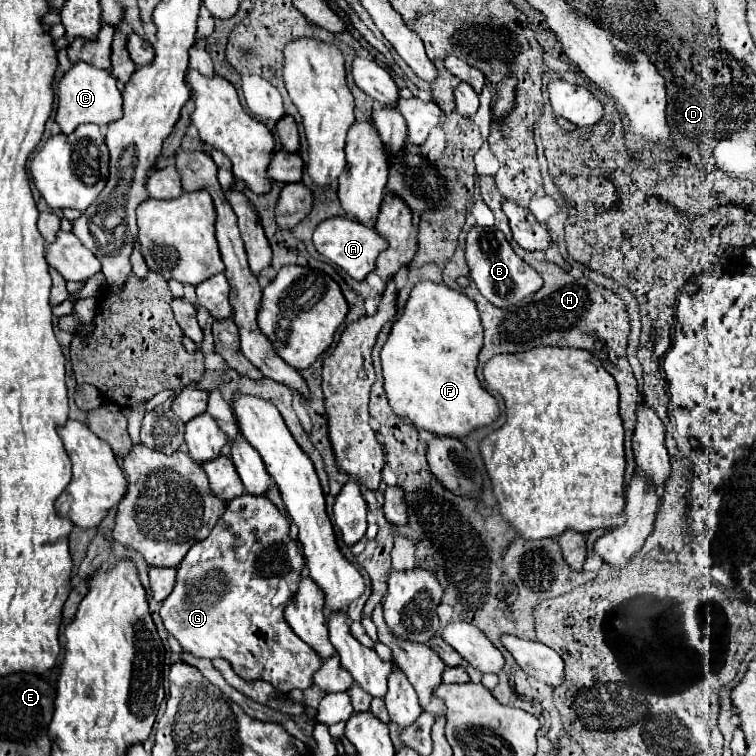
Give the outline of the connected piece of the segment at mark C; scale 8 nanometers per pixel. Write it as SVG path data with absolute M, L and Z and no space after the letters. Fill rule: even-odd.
M89 63L71 65L71 69L57 83L57 95L59 95L59 107L55 121L67 135L75 131L75 127L81 123L109 125L111 121L117 121L123 115L121 91L117 89L115 75L111 75L107 69L97 69Z

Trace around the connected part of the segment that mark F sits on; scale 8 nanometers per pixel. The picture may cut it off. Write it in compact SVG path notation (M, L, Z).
M419 281L407 299L403 315L395 321L387 343L381 349L385 393L389 405L399 417L407 417L415 427L427 429L435 435L449 435L463 439L471 429L489 425L497 419L497 401L481 387L475 369L477 355L483 347L483 325L475 301L467 295L449 289L445 283Z

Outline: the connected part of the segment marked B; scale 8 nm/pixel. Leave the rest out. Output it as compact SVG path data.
M473 227L465 237L465 259L471 271L471 279L477 283L481 295L495 307L511 307L521 299L537 293L543 287L539 273L515 255L505 235L495 227Z

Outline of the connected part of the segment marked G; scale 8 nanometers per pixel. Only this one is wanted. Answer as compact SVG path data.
M243 493L239 497L235 497L233 501L229 501L227 505L227 511L219 517L219 521L215 523L213 531L209 533L207 539L195 543L187 555L183 557L183 561L179 563L177 567L177 581L175 581L175 589L171 591L171 595L163 601L163 607L161 607L161 619L163 619L163 625L167 629L167 633L171 637L175 637L179 641L179 645L183 647L183 651L191 653L193 657L205 657L205 659L225 659L231 663L231 667L235 669L235 673L247 681L255 681L255 679L263 679L267 683L271 683L277 691L281 693L287 693L287 691L295 691L295 689L307 689L313 685L313 673L317 671L317 667L321 667L323 659L319 657L319 653L315 649L311 649L305 641L301 641L293 631L291 627L285 623L283 619L283 607L285 603L289 603L289 599L293 597L293 591L297 589L297 579L301 577L301 571L303 571L303 559L301 559L301 553L299 553L299 545L297 541L291 541L289 539L289 521L279 513L279 509L265 497L265 495L251 495L251 493Z

